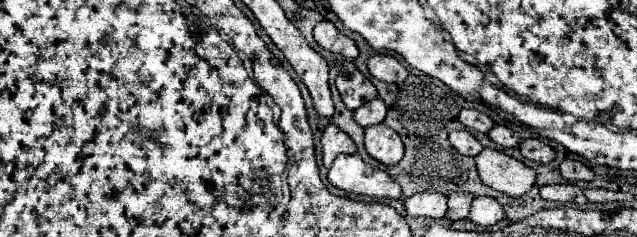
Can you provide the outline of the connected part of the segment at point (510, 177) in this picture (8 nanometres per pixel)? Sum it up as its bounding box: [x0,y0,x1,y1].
[476,148,536,196]

